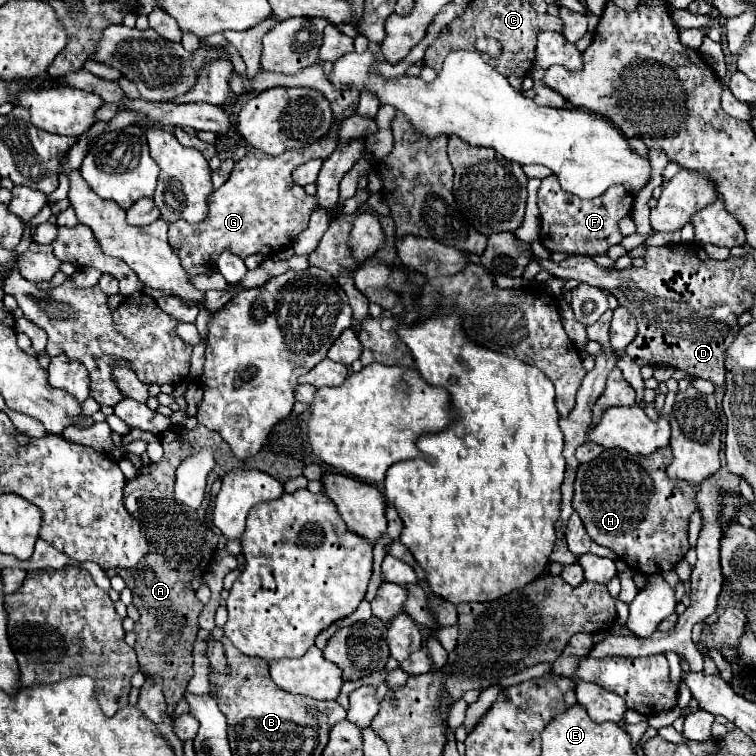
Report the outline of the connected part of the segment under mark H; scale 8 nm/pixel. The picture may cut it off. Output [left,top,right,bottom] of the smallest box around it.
[573,447,697,575]

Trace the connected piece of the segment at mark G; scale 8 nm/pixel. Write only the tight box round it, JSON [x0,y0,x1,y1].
[169,129,337,275]

